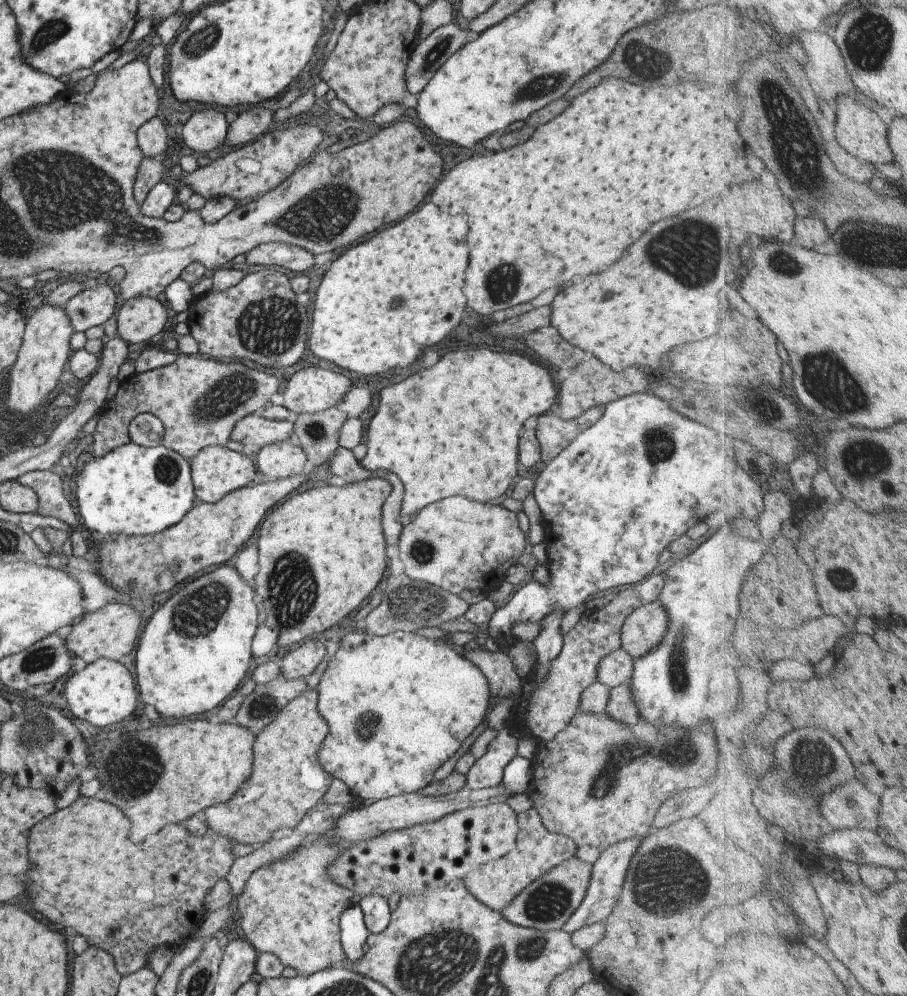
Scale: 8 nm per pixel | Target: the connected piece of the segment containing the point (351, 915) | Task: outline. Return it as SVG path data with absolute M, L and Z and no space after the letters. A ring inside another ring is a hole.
M349 902L339 916L339 942L345 957L349 962L357 962L363 956L363 943L368 936L364 926L364 917L356 903Z

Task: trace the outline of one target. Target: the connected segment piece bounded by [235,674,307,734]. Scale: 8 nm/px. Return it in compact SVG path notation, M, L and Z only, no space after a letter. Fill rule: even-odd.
M279 674L273 680L255 686L235 714L235 722L249 728L253 734L261 732L285 704L307 690L305 682L306 679L285 679Z

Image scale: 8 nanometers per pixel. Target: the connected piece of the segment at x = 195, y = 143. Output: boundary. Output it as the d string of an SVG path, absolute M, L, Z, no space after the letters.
M216 108L194 112L181 125L183 144L196 152L211 152L225 142L228 124Z

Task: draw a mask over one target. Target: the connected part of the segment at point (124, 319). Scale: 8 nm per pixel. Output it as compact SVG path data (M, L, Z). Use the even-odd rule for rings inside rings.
M137 296L121 303L116 335L127 345L148 343L150 338L161 333L166 320L167 312L156 298Z

